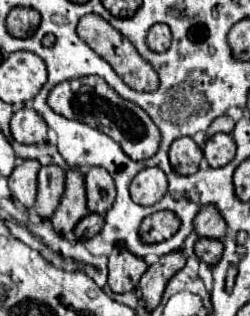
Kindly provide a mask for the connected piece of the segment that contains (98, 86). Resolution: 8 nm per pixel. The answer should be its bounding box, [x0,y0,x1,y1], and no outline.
[47,76,159,160]

